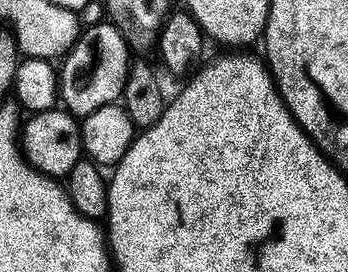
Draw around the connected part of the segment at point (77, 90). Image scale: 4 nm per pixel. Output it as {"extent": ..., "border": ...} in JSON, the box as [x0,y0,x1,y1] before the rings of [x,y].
{"extent":[60,22,126,118],"border":[[[109,22],[98,24],[85,32],[86,29],[77,37],[73,47],[65,53],[61,61],[62,68],[60,64],[60,100],[65,111],[75,118],[85,118],[96,114],[96,110],[100,110],[106,103],[106,94],[117,89],[118,84],[114,84],[114,80],[118,80],[118,72],[122,72],[122,44],[126,41],[125,36],[118,40],[122,33]]]}

